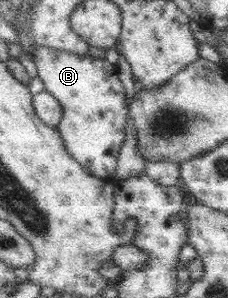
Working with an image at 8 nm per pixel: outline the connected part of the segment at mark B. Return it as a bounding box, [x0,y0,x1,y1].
[33,47,131,179]

